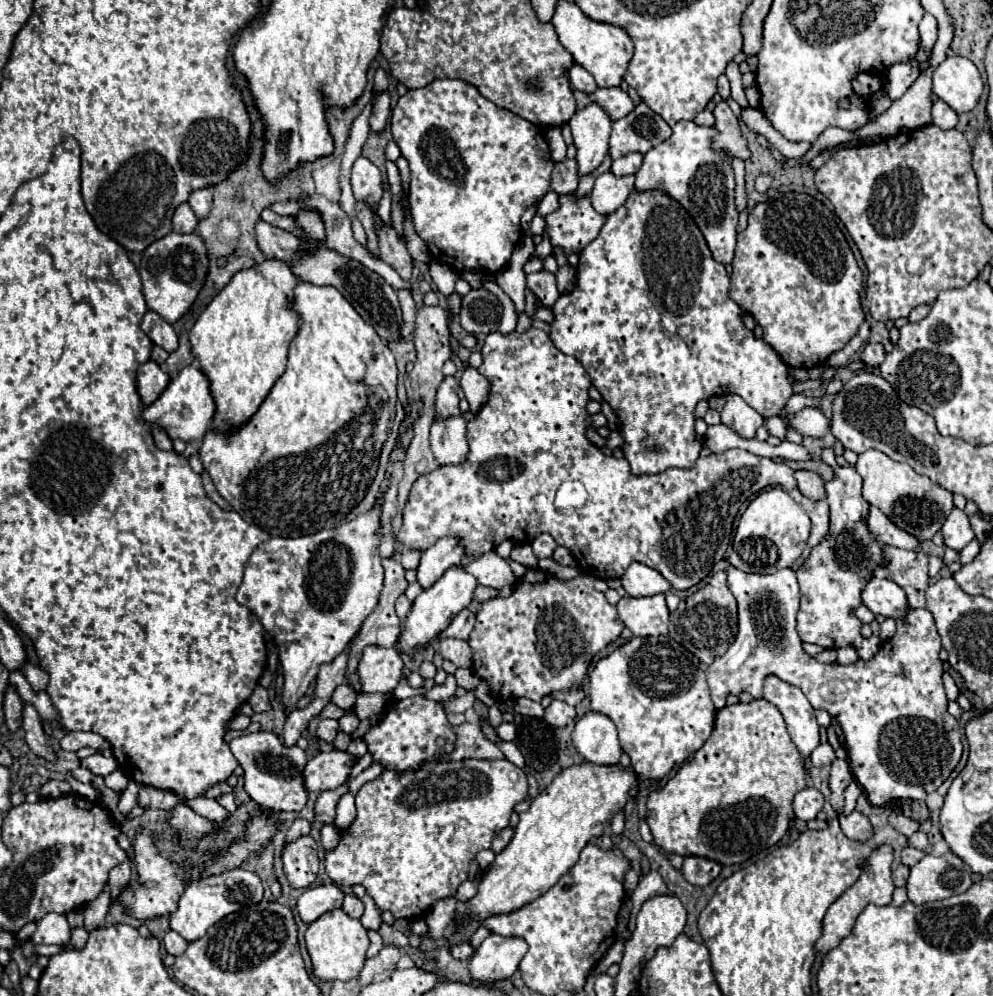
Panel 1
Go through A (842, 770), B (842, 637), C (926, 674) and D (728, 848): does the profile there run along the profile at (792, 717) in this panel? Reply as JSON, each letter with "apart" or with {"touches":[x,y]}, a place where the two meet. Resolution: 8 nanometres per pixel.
{"A":"apart","B":"apart","C":{"touches":[791,685]},"D":{"touches":[785,725]}}

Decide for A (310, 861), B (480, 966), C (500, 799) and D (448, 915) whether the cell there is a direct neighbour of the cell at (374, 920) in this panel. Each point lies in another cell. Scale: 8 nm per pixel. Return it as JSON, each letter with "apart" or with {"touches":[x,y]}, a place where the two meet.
{"A":"apart","B":"apart","C":{"touches":[369,895]},"D":"apart"}

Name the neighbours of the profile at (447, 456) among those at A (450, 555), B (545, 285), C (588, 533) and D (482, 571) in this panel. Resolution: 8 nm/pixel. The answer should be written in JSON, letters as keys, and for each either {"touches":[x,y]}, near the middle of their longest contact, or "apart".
{"A":"apart","B":"apart","C":{"touches":[467,450]},"D":"apart"}

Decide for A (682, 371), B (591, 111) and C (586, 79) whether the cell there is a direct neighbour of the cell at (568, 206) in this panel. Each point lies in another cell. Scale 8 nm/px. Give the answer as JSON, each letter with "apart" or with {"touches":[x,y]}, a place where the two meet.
{"A":{"touches":[596,237]},"B":"apart","C":"apart"}

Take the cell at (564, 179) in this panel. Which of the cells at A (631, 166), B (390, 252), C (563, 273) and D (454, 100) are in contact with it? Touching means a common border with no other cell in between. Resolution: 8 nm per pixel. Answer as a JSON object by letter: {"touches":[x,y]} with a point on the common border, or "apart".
{"A":"apart","B":"apart","C":"apart","D":{"touches":[550,175]}}

